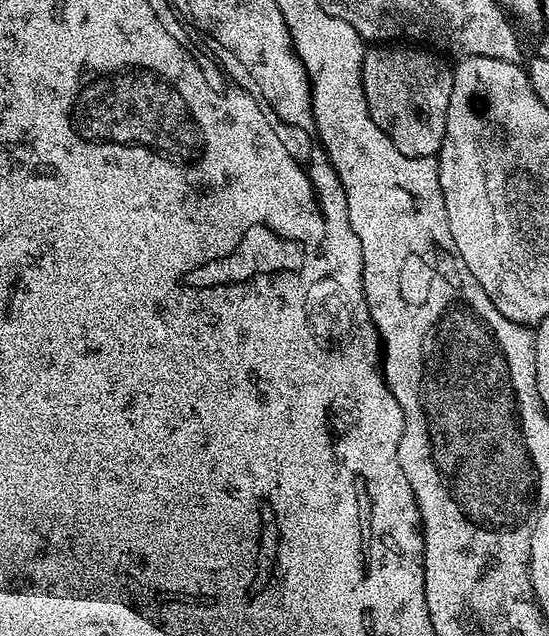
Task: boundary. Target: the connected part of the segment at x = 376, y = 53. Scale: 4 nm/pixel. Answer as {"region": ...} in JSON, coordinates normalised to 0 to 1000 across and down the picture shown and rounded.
{"region":[[[689,68],[668,75],[659,94],[659,135],[670,175],[685,200],[714,219],[729,244],[792,245],[801,237],[812,204],[827,110],[774,75],[716,77],[710,71],[716,69]]]}

